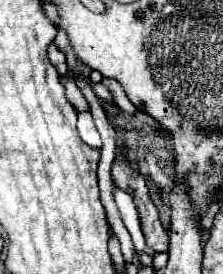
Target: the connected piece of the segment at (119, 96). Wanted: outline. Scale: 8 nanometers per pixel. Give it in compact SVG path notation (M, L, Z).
M102 78L102 84L108 86L108 90L111 91L114 103L124 112L134 114L136 107L130 102L126 96L122 86L116 80L108 80L108 78Z

